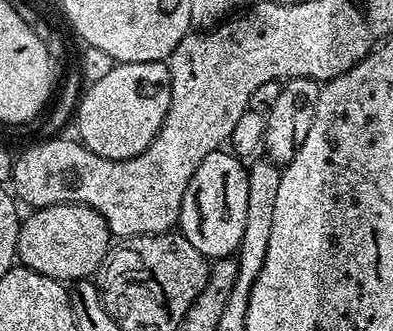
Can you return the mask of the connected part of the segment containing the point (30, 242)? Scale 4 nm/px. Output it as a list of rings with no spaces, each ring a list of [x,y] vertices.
[[[54,204],[48,208],[36,208],[29,217],[21,221],[18,229],[17,259],[21,267],[31,268],[54,280],[73,282],[87,279],[102,266],[112,246],[112,233],[104,217],[85,204]]]

